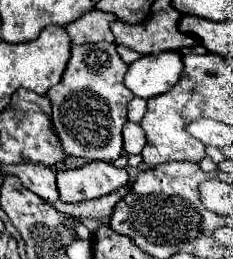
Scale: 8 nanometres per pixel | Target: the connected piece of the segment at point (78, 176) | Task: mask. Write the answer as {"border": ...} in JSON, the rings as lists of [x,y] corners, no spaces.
{"border":[[[88,162],[76,170],[58,172],[58,190],[62,202],[84,202],[108,196],[128,184],[128,172],[108,162]]]}

